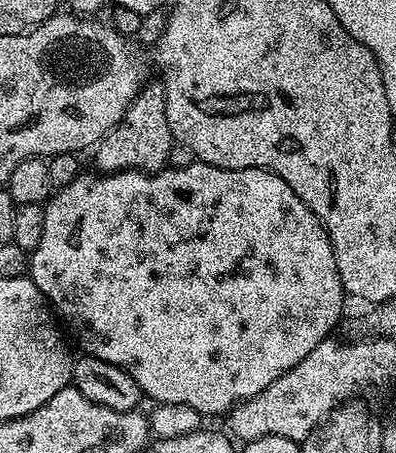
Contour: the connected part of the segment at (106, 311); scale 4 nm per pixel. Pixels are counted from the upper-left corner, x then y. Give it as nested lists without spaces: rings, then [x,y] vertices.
[[[198,163],[191,167],[183,167],[182,169],[164,168],[155,173],[146,173],[144,171],[122,171],[120,173],[106,173],[98,175],[96,172],[82,172],[71,184],[63,186],[56,190],[50,196],[45,205],[45,218],[43,219],[43,239],[39,239],[39,247],[31,254],[29,258],[28,276],[35,283],[35,287],[39,287],[39,291],[44,295],[46,301],[59,314],[60,320],[69,324],[71,332],[77,336],[77,341],[82,345],[84,352],[95,359],[103,359],[107,363],[115,363],[119,367],[123,367],[135,379],[135,383],[139,383],[142,394],[146,398],[154,397],[154,402],[163,405],[186,405],[191,407],[195,412],[208,415],[208,413],[228,414],[229,410],[235,405],[259,395],[267,387],[271,387],[271,383],[275,383],[275,379],[279,379],[287,371],[291,371],[295,367],[295,363],[299,363],[303,359],[307,359],[307,355],[311,355],[311,351],[315,351],[315,347],[320,341],[326,340],[330,336],[329,333],[337,325],[337,320],[341,317],[341,308],[347,302],[347,294],[345,288],[341,285],[341,276],[339,275],[339,267],[335,263],[335,255],[333,254],[333,245],[329,241],[329,233],[321,226],[320,219],[314,215],[308,207],[299,199],[299,195],[295,195],[295,191],[291,191],[291,187],[287,187],[287,183],[279,175],[270,173],[268,169],[220,169],[214,165],[206,165]]]

